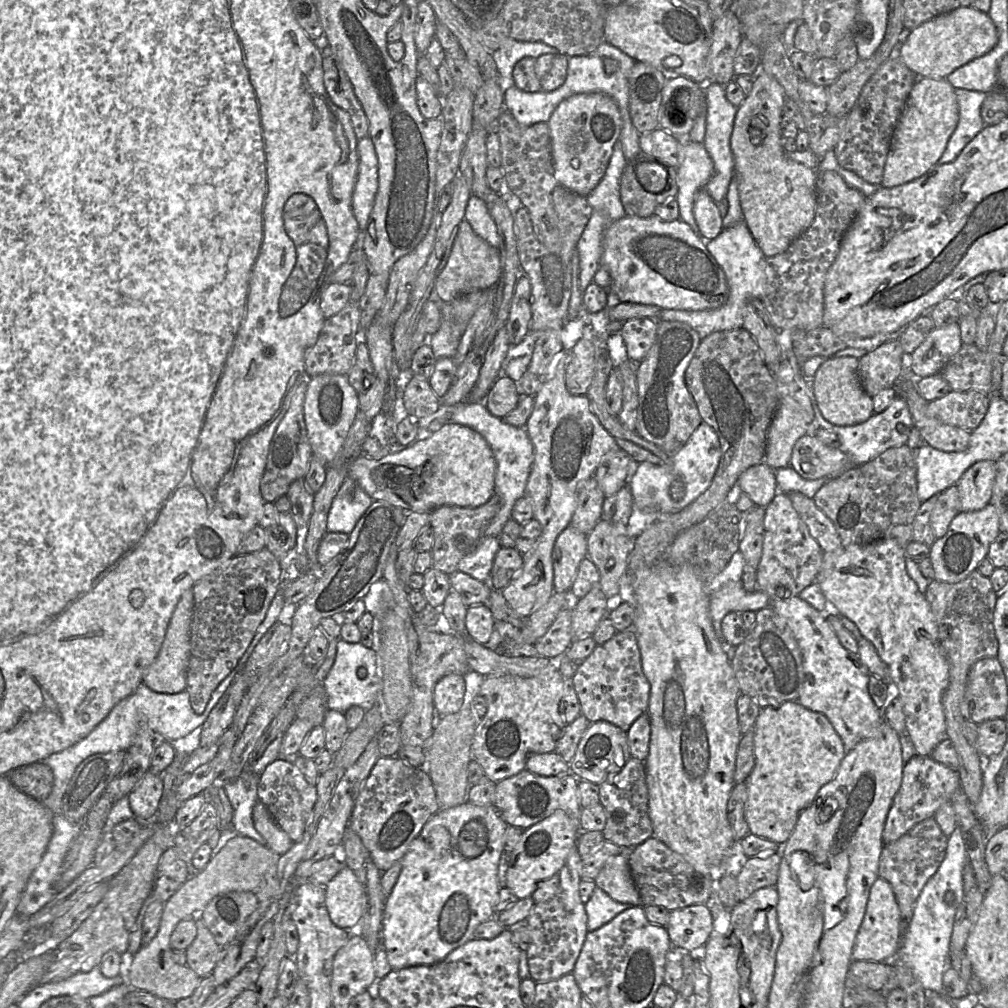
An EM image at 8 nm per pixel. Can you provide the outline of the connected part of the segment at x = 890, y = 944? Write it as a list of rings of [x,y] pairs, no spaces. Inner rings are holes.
[[[881,877],[874,882],[868,899],[866,912],[858,930],[852,958],[855,961],[889,963],[900,947],[900,909],[891,885]]]

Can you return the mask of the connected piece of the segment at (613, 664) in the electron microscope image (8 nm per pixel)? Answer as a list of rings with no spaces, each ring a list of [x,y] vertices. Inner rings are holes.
[[[634,630],[617,632],[609,641],[597,645],[590,656],[578,665],[570,683],[579,699],[581,714],[590,723],[607,721],[627,732],[640,715],[647,713],[650,695],[650,683],[642,670],[641,653]]]

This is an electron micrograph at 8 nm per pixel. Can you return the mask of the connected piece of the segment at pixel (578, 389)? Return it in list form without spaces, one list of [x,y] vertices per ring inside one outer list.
[[[581,338],[571,349],[571,361],[566,366],[566,387],[571,394],[587,395],[595,372],[592,343]]]

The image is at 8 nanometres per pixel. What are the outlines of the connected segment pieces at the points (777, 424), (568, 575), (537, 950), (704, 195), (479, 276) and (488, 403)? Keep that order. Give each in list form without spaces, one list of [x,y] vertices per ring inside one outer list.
[[[781,397],[769,426],[763,463],[773,469],[790,467],[796,441],[807,434],[814,435],[819,428],[814,420],[808,425],[807,414],[790,397]]]
[[[571,524],[557,537],[553,552],[555,592],[569,593],[581,561],[587,557],[587,535]]]
[[[573,847],[558,876],[558,892],[550,900],[535,903],[526,925],[530,934],[530,946],[526,950],[530,978],[537,982],[556,980],[572,973],[588,933],[585,904],[579,895],[581,856]]]
[[[705,189],[699,190],[695,197],[693,215],[700,232],[706,238],[715,239],[723,230],[717,203]]]
[[[466,219],[462,220],[448,261],[436,278],[434,291],[445,302],[452,302],[462,294],[493,289],[502,271],[499,249],[480,238]]]
[[[503,372],[490,388],[483,403],[492,415],[504,419],[517,406],[520,394],[519,383]]]

